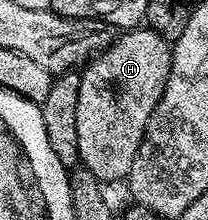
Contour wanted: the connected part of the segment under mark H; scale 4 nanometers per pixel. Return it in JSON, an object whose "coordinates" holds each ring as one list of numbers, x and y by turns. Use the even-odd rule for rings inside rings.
{"coordinates":[[137,27,121,32,107,49,96,54,87,65,83,66,76,108,79,164,91,171,102,183,123,182,127,178,134,163,134,155,138,155,138,147,142,147,142,139,146,135,146,123,150,123,150,115,154,115,154,107,158,107,158,99,162,99,162,91,170,75,171,62,170,42,152,29]]}

